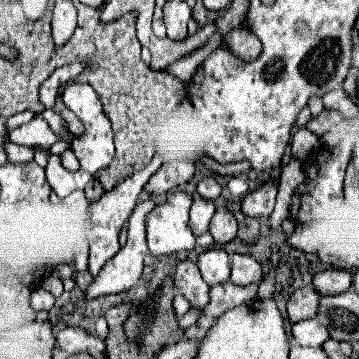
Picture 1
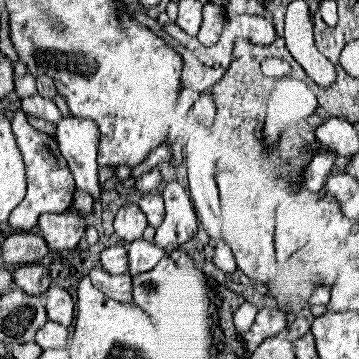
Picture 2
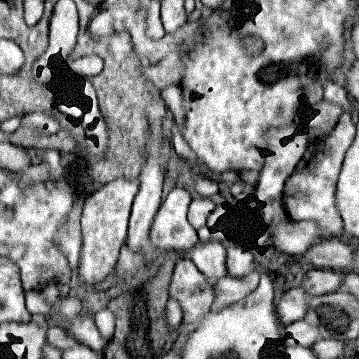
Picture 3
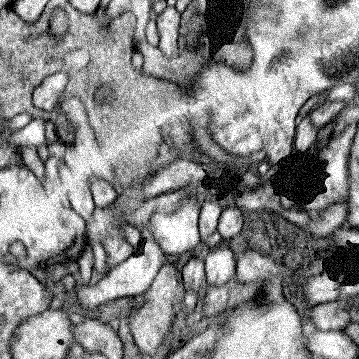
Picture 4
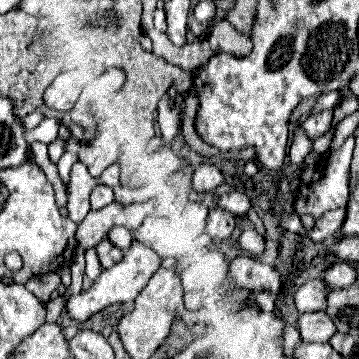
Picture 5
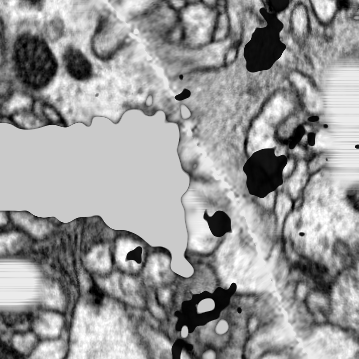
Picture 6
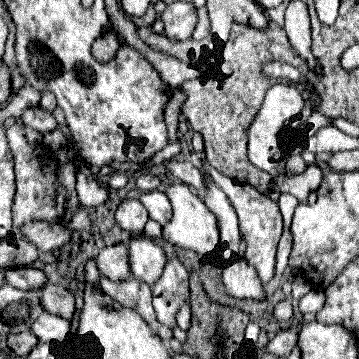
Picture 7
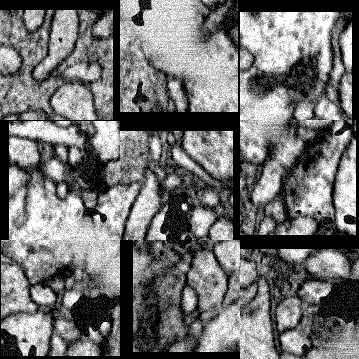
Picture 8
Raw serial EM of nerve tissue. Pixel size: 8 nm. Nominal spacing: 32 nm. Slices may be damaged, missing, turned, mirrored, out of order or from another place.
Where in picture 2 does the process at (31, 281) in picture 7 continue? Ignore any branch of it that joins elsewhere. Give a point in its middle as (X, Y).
(33, 281)

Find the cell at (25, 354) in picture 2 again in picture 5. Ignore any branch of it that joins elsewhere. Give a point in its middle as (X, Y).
(344, 343)

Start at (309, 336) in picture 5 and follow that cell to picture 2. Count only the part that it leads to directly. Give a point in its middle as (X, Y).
(50, 335)

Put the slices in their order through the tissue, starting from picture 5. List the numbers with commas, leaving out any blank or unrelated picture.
5, 4, 6, 1, 7, 8, 3, 2

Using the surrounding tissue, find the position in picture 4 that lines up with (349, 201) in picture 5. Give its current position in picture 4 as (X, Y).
(353, 193)

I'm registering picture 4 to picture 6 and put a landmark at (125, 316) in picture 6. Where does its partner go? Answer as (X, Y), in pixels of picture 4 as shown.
(226, 324)

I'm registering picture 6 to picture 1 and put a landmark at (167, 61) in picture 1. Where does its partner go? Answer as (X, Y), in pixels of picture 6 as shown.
(207, 62)

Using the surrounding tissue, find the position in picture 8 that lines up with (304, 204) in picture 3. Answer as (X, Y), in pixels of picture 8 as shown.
(301, 201)

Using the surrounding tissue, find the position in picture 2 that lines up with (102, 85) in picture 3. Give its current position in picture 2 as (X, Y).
(261, 87)

